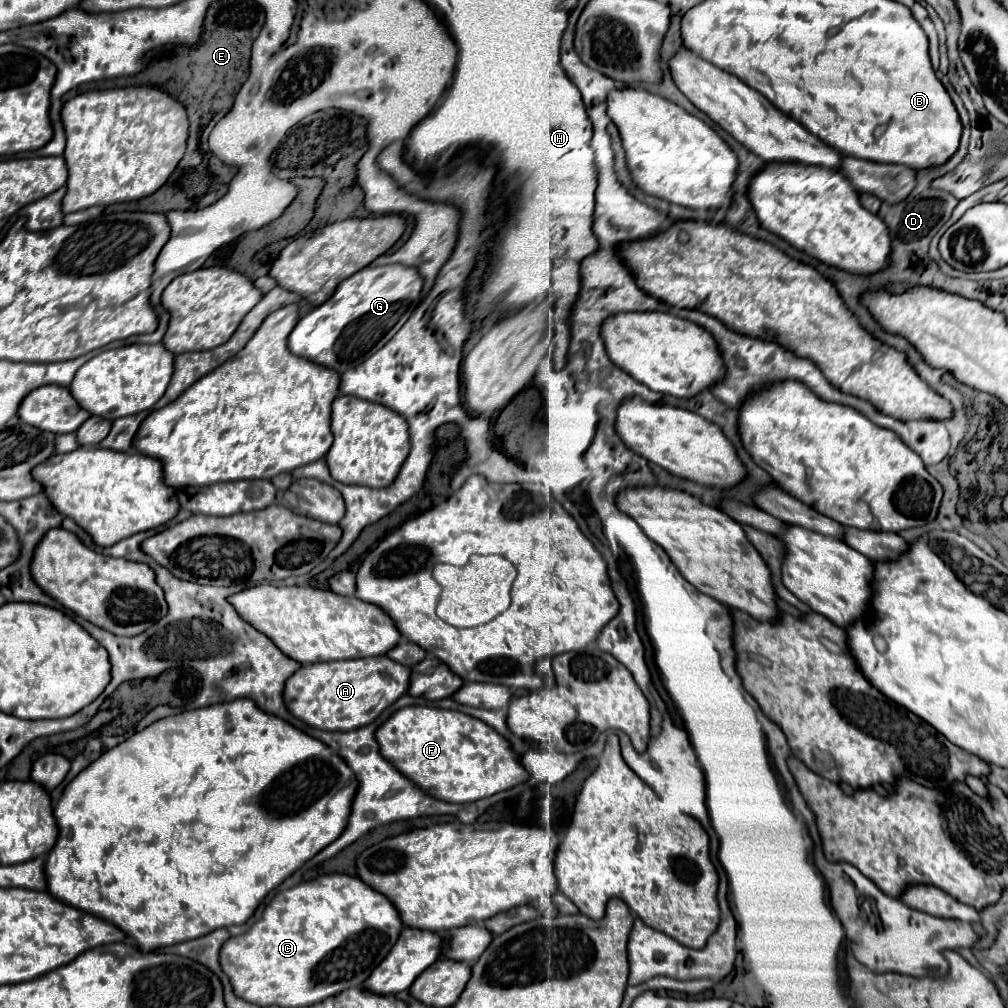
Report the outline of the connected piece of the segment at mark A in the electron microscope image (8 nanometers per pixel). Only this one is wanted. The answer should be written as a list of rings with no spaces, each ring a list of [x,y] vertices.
[[[373,656],[359,660],[315,662],[301,666],[285,684],[287,708],[321,730],[355,730],[371,724],[387,706],[391,706],[409,688],[411,668],[389,660],[389,656]]]

